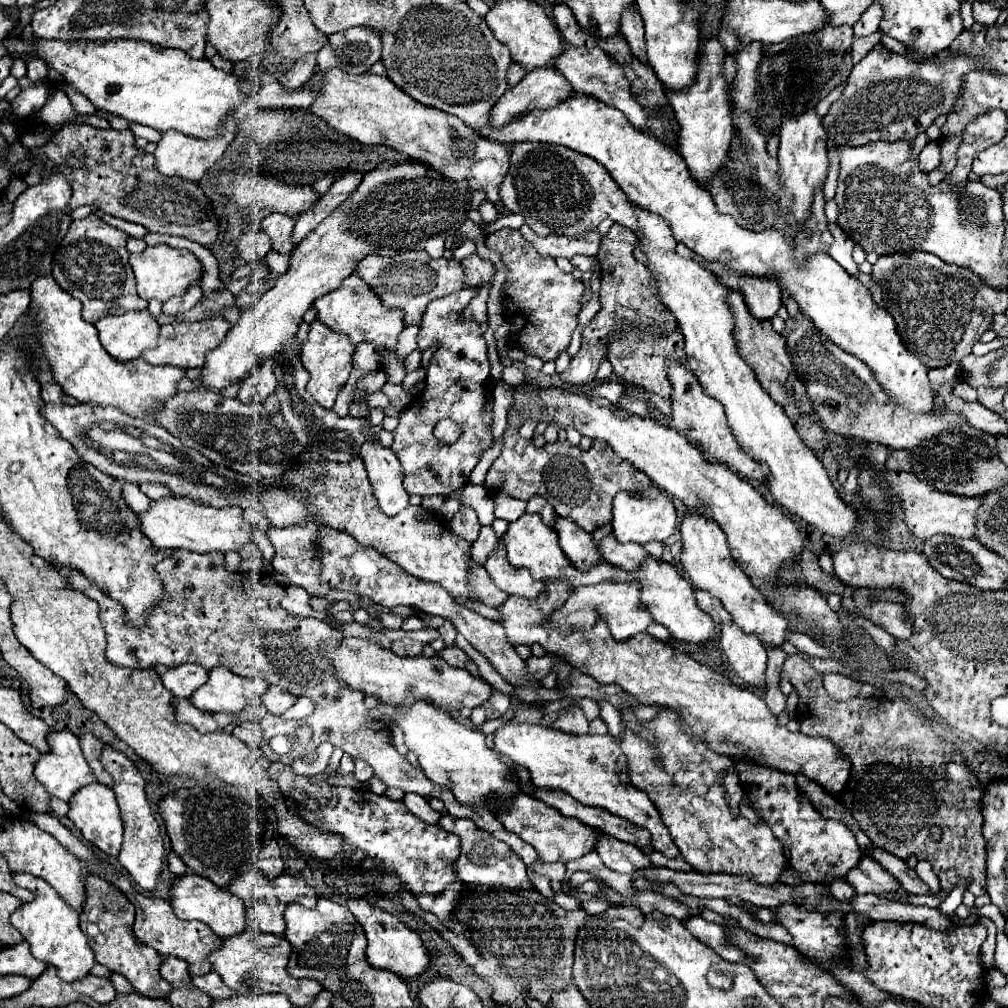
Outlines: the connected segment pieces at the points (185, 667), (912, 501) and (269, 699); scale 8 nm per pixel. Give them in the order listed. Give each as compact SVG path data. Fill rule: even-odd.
M182 664L164 672L160 680L176 698L188 698L190 692L208 680L208 670L196 664Z
M884 470L884 478L890 484L890 490L894 492L894 500L902 504L904 510L904 522L906 526L922 540L934 536L934 534L950 534L958 538L976 538L976 510L984 504L982 496L966 498L966 496L954 496L946 492L938 492L936 488L924 484L918 480L912 472L888 472Z
M270 686L268 692L262 696L262 702L268 708L268 712L282 716L296 702L296 696L284 692L280 686Z

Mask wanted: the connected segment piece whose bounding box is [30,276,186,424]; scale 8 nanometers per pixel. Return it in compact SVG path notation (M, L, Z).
M52 276L34 280L32 284L30 312L40 322L40 342L54 372L54 380L62 386L64 394L76 398L82 404L100 404L118 408L122 414L144 422L156 422L156 414L162 410L168 398L178 392L178 382L186 376L184 368L176 366L150 366L144 360L116 362L100 344L94 324L82 320L82 304L64 292Z

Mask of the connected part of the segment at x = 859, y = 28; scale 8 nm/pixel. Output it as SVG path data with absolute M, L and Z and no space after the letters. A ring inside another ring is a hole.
M874 2L862 16L860 20L854 24L854 36L868 36L878 32L878 24L882 20L882 6L878 2Z

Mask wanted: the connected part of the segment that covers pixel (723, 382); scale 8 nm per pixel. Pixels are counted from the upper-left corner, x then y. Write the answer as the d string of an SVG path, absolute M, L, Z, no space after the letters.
M640 208L636 214L644 234L644 238L638 240L638 246L648 256L660 302L676 316L678 326L686 338L686 366L696 374L702 390L724 406L728 426L732 428L732 434L744 452L748 452L752 460L768 466L766 486L770 488L774 500L790 514L800 516L804 522L828 536L842 538L854 532L856 512L842 502L830 484L822 462L800 440L794 424L784 414L784 408L764 392L756 380L754 370L740 356L738 342L734 338L734 316L726 300L728 290L718 284L710 270L672 252L676 240L664 218Z

